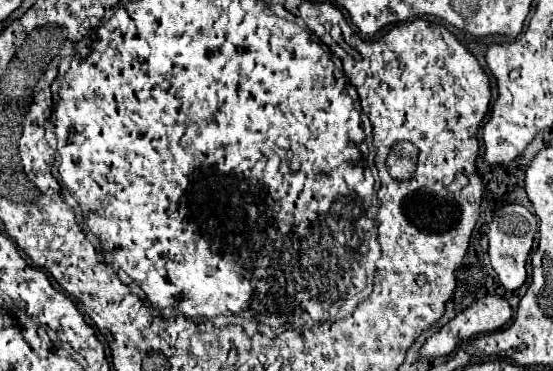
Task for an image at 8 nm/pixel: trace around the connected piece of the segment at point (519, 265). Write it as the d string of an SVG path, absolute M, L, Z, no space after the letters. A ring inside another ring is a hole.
M505 205L501 211L497 211L497 215L489 225L489 261L497 271L501 285L509 291L519 289L527 279L525 265L527 265L529 251L533 247L535 231L537 231L537 219L523 205Z

